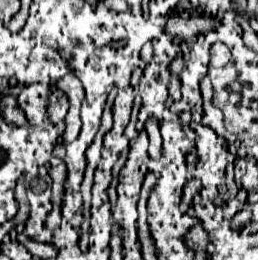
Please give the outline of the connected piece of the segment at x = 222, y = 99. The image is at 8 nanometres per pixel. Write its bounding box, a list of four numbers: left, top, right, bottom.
[212,89,239,110]

